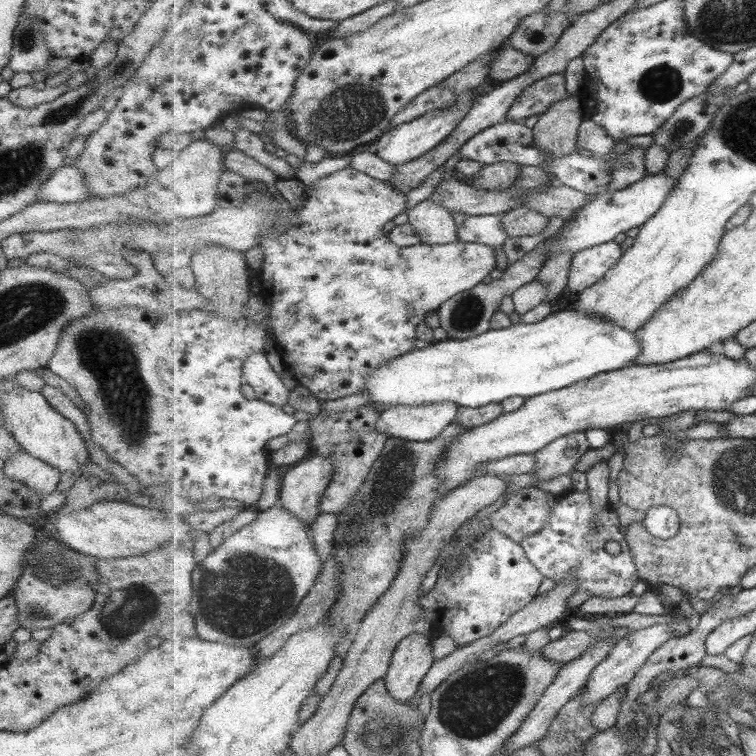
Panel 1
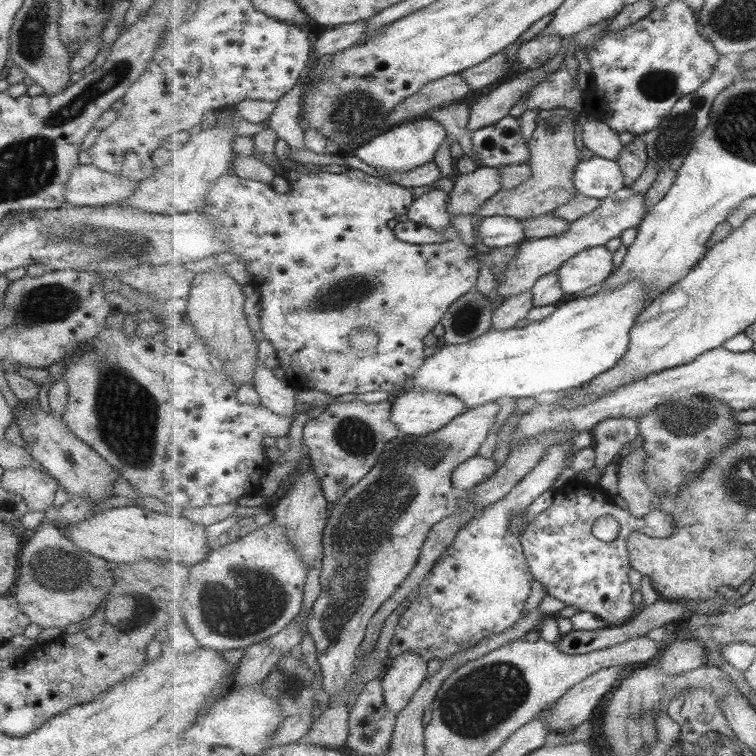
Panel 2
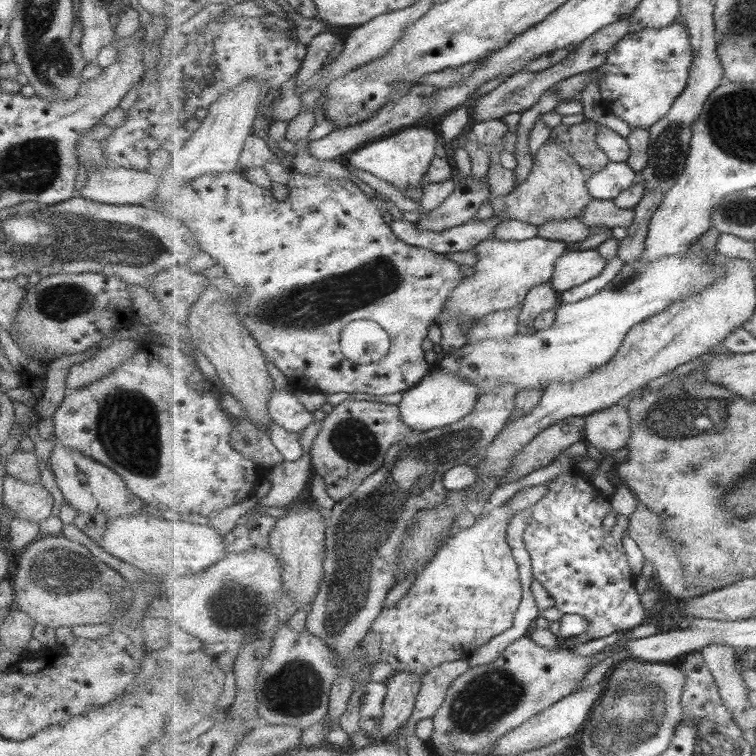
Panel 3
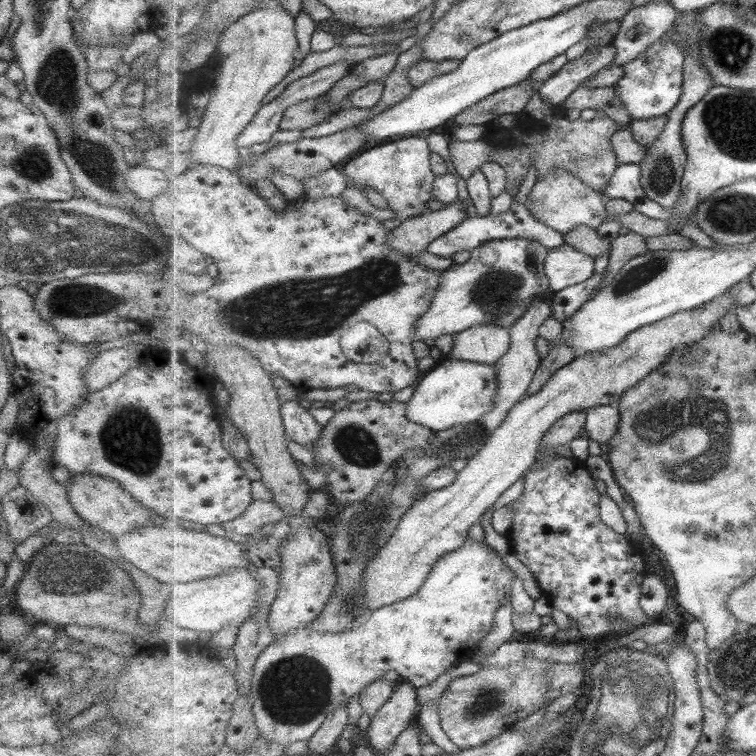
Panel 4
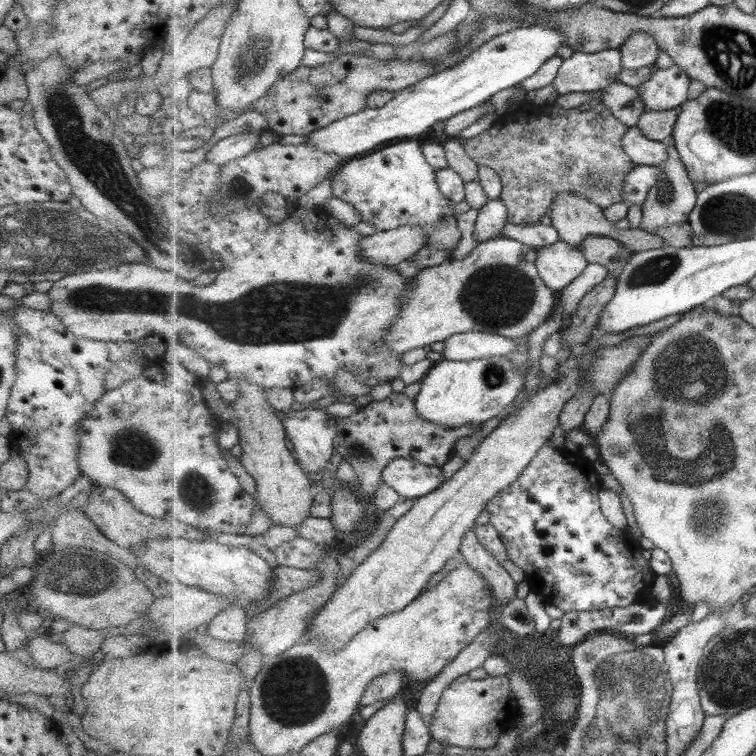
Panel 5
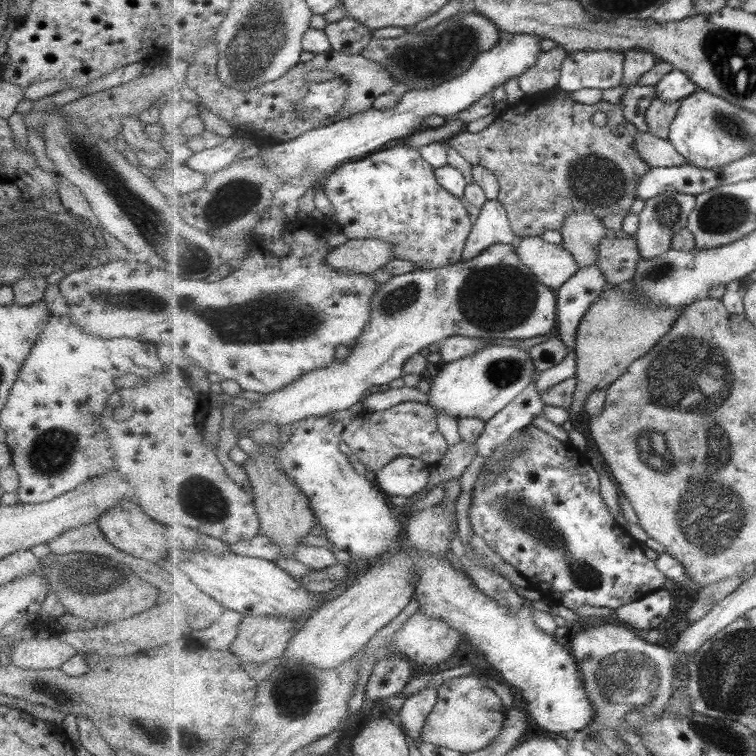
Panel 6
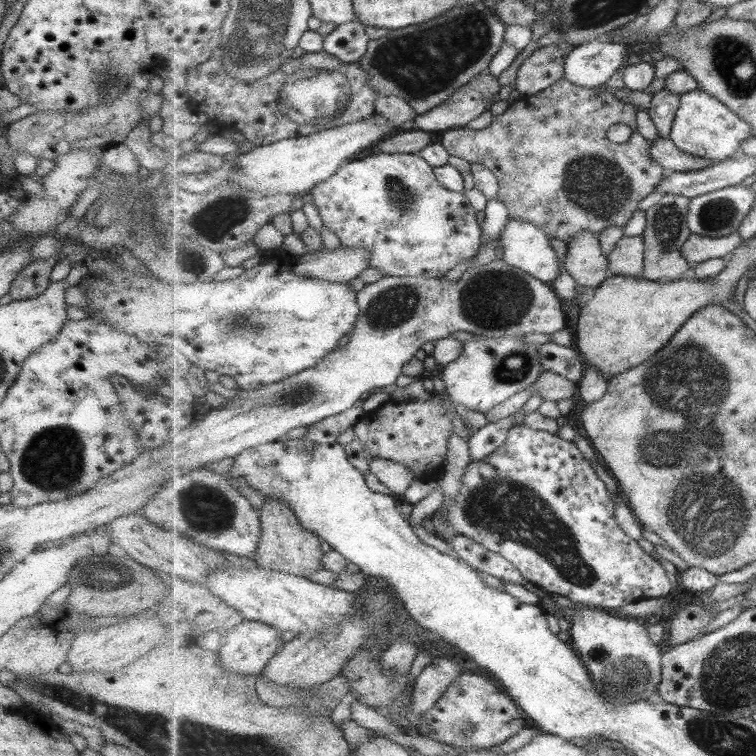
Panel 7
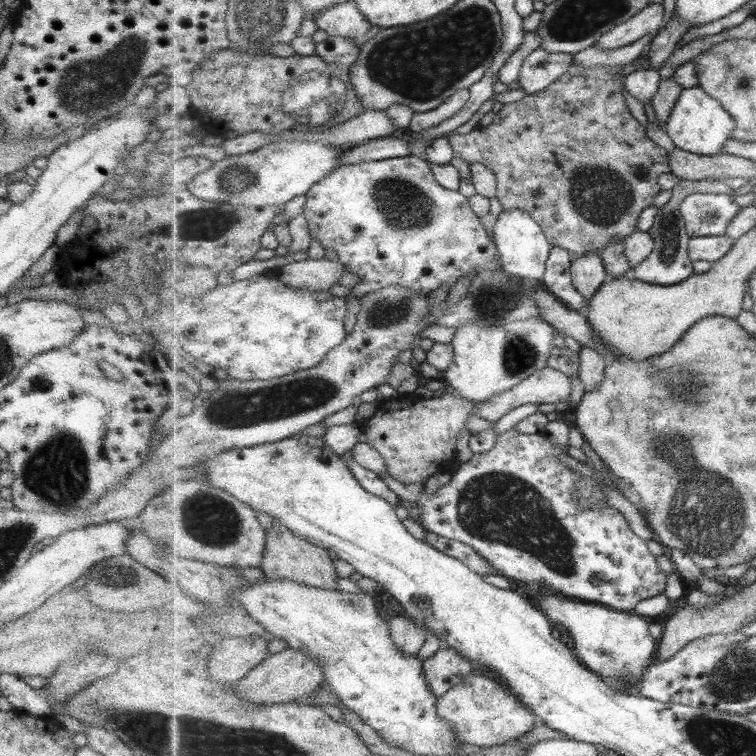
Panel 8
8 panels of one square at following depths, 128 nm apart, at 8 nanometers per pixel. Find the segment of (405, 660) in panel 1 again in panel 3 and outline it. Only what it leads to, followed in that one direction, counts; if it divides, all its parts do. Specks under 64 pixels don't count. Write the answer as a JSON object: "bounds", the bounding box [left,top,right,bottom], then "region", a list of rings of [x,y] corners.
{"bounds":[379,672,422,739],"region":[[[394,672],[387,680],[388,696],[384,705],[384,719],[381,720],[379,739],[389,738],[393,732],[405,727],[412,719],[417,707],[417,698],[422,689],[421,674],[409,672]]]}

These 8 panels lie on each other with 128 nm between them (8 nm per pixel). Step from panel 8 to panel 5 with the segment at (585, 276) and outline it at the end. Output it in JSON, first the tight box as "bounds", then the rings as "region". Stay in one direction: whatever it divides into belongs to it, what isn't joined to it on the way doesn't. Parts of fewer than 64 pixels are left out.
{"bounds":[549,192,667,254],"region":[[[562,192],[552,206],[549,214],[550,224],[559,232],[561,241],[568,243],[581,250],[581,245],[585,240],[593,236],[609,237],[621,242],[633,254],[639,254],[657,248],[665,248],[667,240],[658,235],[651,235],[638,228],[634,231],[622,231],[615,224],[608,220],[604,213],[604,209],[598,204],[593,204],[591,200],[587,200],[584,196],[579,196],[576,192]]]}

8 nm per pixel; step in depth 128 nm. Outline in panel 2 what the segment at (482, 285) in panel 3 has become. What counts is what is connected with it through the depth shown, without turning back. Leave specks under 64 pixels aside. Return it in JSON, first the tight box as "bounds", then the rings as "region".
{"bounds":[497,186,649,302],"region":[[[626,186],[623,190],[603,198],[602,206],[596,208],[591,215],[571,223],[570,231],[555,237],[523,240],[519,254],[505,266],[500,267],[503,272],[498,280],[497,293],[499,297],[505,302],[509,298],[532,291],[537,281],[543,276],[559,271],[579,252],[597,246],[605,246],[609,240],[619,238],[621,232],[629,230],[629,228],[637,230],[649,212],[645,199],[646,194],[634,192],[632,188]]]}

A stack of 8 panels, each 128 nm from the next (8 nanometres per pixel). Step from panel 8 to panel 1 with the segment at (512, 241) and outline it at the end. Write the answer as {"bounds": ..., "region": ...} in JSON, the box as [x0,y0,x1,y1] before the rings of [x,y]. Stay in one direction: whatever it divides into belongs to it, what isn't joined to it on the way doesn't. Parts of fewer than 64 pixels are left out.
{"bounds":[567,241,623,294],"region":[[[613,241],[576,253],[568,274],[567,290],[581,294],[597,285],[609,271],[620,263],[623,256],[623,246]]]}

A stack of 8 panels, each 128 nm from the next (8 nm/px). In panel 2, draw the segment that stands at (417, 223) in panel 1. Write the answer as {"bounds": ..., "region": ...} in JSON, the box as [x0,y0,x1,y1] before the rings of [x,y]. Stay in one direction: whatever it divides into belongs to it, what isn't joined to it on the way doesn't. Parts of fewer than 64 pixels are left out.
{"bounds":[407,188,452,232],"region":[[[433,188],[414,200],[412,207],[407,210],[407,215],[413,222],[443,232],[452,226],[447,210],[449,198],[450,193]]]}

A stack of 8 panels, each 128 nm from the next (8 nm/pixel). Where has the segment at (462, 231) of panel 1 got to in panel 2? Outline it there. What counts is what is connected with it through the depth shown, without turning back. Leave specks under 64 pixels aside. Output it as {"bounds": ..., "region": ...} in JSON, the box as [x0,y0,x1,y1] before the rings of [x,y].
{"bounds":[474,216,525,248],"region":[[[503,216],[485,217],[479,227],[474,228],[474,237],[494,248],[507,248],[525,240],[525,228],[520,219]]]}

